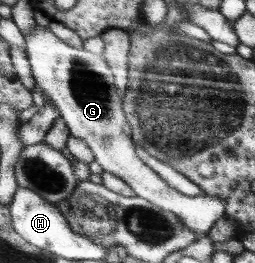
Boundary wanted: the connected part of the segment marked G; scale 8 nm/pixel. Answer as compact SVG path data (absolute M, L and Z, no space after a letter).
M40 27L24 35L25 52L38 85L57 106L69 134L84 141L104 171L118 176L132 188L136 196L148 200L165 211L174 213L197 238L206 237L214 223L225 216L222 197L200 194L186 196L158 176L137 154L131 136L124 134L126 115L123 99L118 96L115 80L101 53L86 48L72 48L59 40L49 28Z

